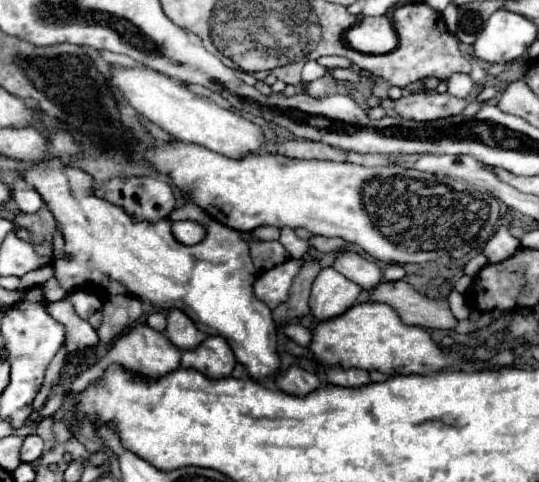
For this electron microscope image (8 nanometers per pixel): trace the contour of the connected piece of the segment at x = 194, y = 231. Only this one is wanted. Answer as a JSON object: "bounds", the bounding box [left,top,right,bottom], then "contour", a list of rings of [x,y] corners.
{"bounds":[173,220,205,246],"contour":[[[183,220],[183,222],[173,222],[173,236],[187,246],[199,244],[205,238],[205,226],[201,226],[199,222],[191,222],[191,220]]]}

